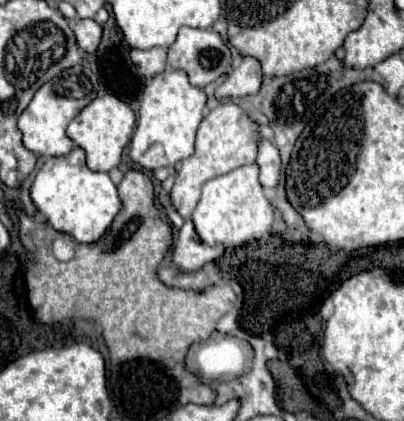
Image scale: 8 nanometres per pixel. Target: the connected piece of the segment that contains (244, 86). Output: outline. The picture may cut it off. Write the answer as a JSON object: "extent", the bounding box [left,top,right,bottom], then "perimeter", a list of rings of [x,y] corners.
{"extent":[216,57,262,99],"perimeter":[[[244,57],[242,63],[226,77],[226,81],[216,89],[218,99],[246,97],[258,93],[262,85],[262,67],[254,57]]]}

